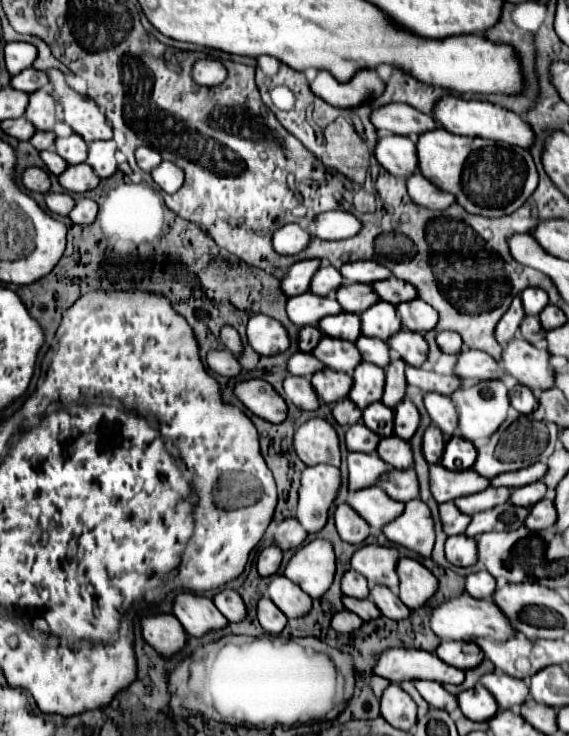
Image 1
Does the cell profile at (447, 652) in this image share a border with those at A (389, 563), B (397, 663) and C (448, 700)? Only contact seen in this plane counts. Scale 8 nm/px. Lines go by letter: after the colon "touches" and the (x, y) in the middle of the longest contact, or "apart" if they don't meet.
A: apart
B: touches (448, 664)
C: apart

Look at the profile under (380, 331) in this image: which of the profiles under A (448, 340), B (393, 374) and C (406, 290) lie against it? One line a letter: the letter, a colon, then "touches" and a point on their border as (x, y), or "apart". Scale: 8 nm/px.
A: apart
B: apart
C: touches (389, 302)

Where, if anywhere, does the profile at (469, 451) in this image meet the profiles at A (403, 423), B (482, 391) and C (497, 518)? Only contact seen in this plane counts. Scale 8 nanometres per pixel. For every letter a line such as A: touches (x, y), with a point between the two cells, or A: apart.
A: apart
B: touches (467, 440)
C: apart

